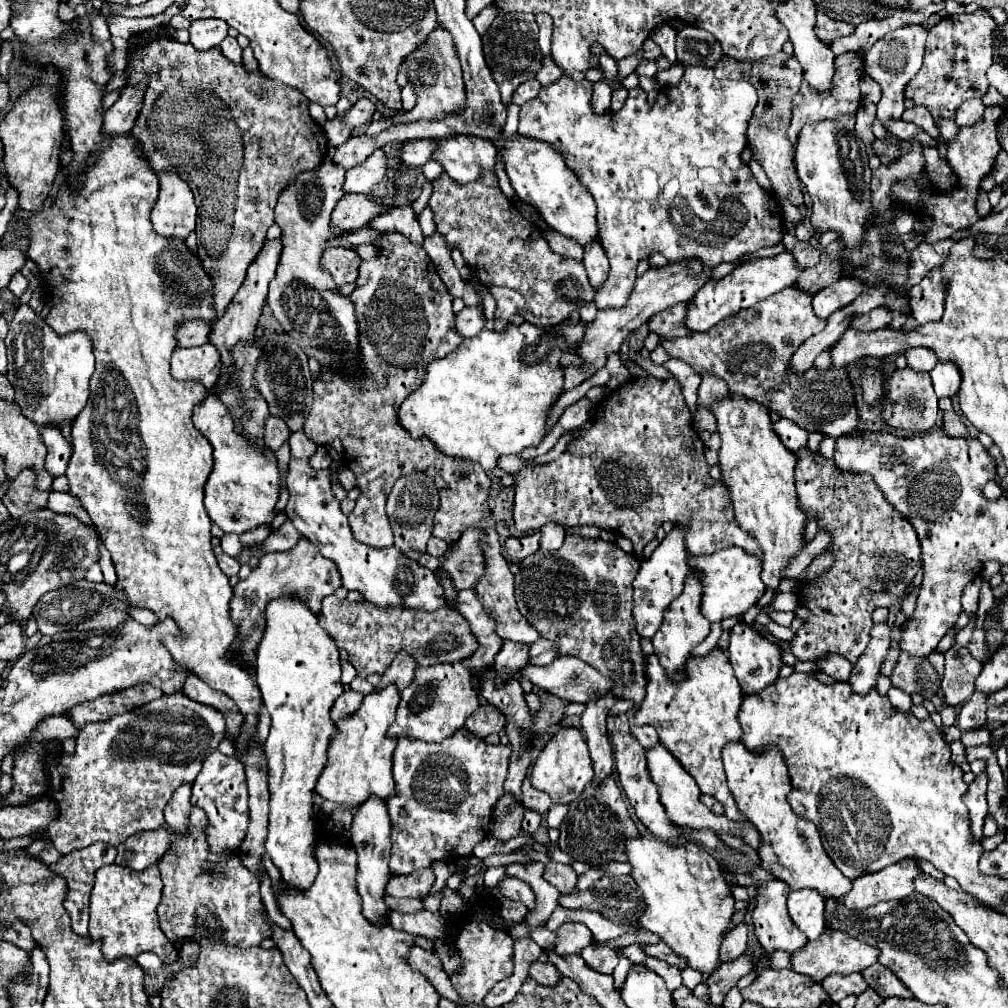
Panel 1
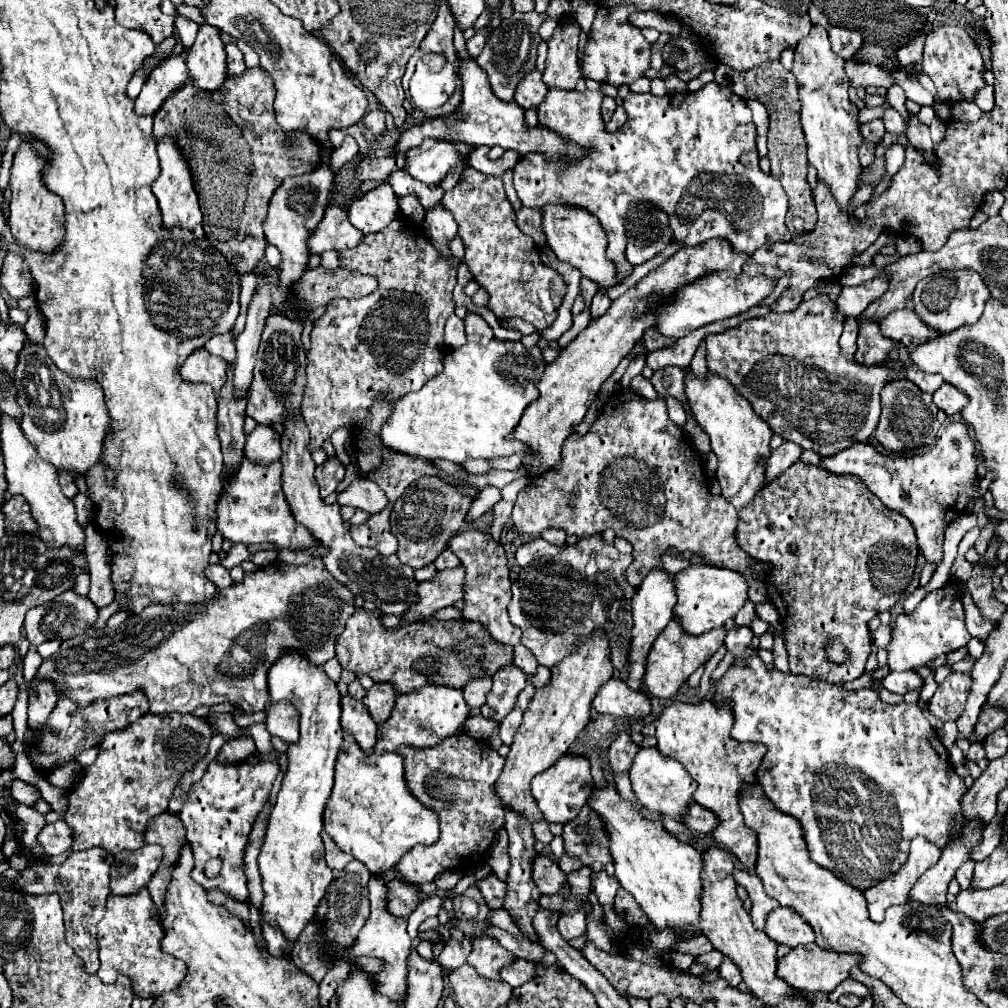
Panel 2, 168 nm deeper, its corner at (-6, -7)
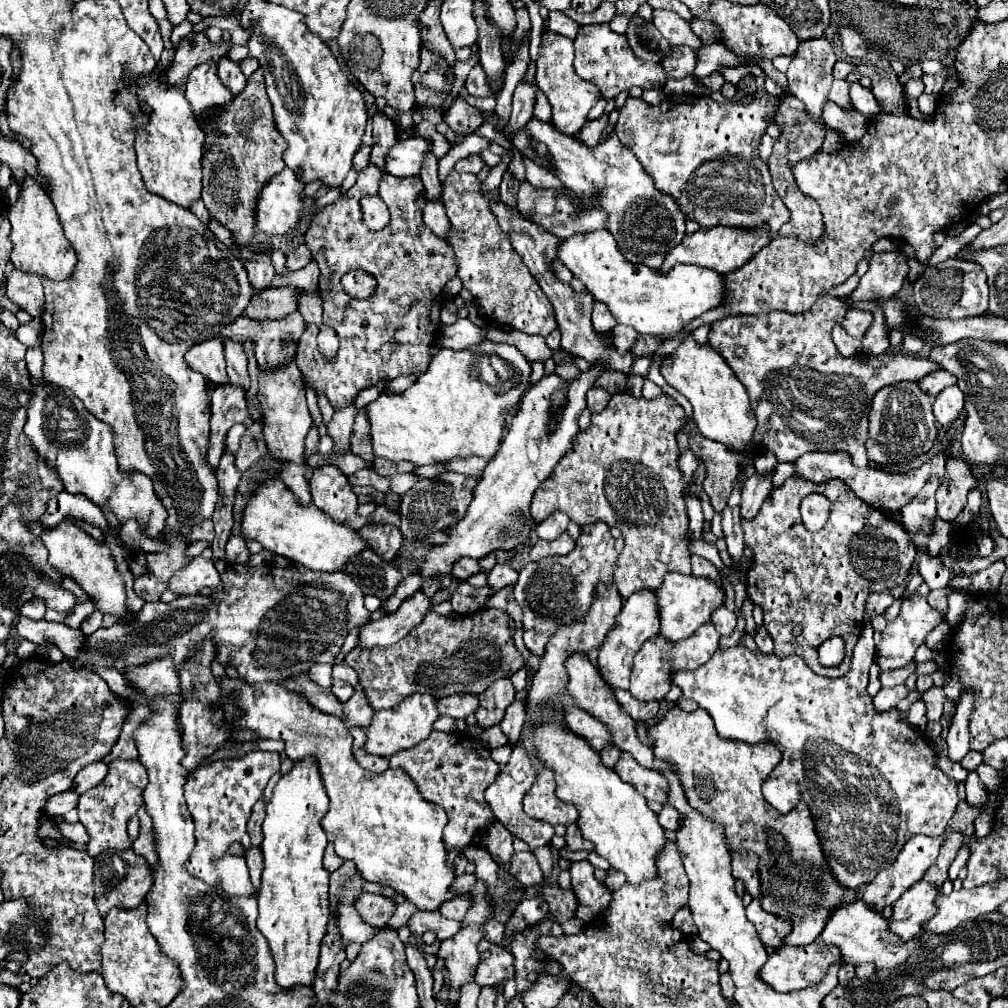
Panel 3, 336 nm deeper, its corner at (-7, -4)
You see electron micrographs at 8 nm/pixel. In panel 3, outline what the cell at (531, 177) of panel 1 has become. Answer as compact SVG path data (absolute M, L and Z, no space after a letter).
M605 229L575 233L561 241L557 257L567 265L573 277L581 279L595 301L611 309L617 323L631 325L645 335L679 333L691 319L715 309L725 299L723 277L717 271L697 265L675 265L667 273L659 273L643 263L631 263L621 255L615 237Z

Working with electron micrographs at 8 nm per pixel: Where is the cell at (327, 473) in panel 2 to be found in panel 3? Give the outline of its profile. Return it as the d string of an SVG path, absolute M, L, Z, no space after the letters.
M325 465L323 469L315 469L309 489L313 503L337 523L345 523L353 529L377 525L377 521L357 515L357 495L351 491L347 477L339 467Z

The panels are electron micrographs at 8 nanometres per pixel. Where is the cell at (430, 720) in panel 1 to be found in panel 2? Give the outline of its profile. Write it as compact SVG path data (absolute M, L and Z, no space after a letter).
M434 682L424 684L420 690L414 690L406 696L398 696L390 718L378 730L378 742L374 746L374 752L378 754L394 752L400 744L416 748L432 748L434 744L446 740L446 736L460 732L468 716L470 716L470 706L464 700L462 688L446 688Z

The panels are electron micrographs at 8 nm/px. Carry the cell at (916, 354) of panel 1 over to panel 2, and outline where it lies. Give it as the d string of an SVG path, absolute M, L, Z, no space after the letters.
M908 366L906 368L906 378L910 378L920 390L924 390L928 394L934 394L944 382L944 378L940 374L926 374L918 366Z

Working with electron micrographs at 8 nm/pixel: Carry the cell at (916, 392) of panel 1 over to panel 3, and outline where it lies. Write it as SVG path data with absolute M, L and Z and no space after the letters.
M897 383L883 387L879 393L875 393L871 401L871 413L869 413L869 435L867 435L867 457L875 467L891 467L891 465L901 465L917 459L919 455L925 455L935 441L937 429L935 429L935 417L933 417L933 401L935 397L923 393L917 383Z

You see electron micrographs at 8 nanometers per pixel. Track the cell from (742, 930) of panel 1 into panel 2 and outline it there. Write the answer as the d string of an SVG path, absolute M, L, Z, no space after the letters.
M728 956L722 958L722 964L720 964L718 972L720 972L720 976L722 976L730 986L742 988L742 974L738 972L738 966L736 966Z

